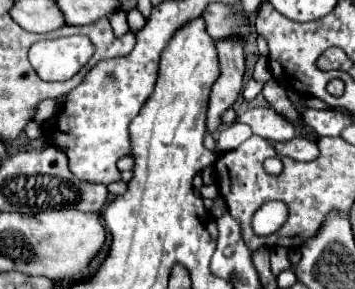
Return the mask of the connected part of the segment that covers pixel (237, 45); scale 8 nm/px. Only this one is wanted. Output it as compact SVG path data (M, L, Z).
M229 37L215 41L215 49L221 61L221 77L213 85L207 113L207 131L215 133L221 125L221 115L225 109L233 107L241 93L243 65L245 65L245 45L241 37Z

